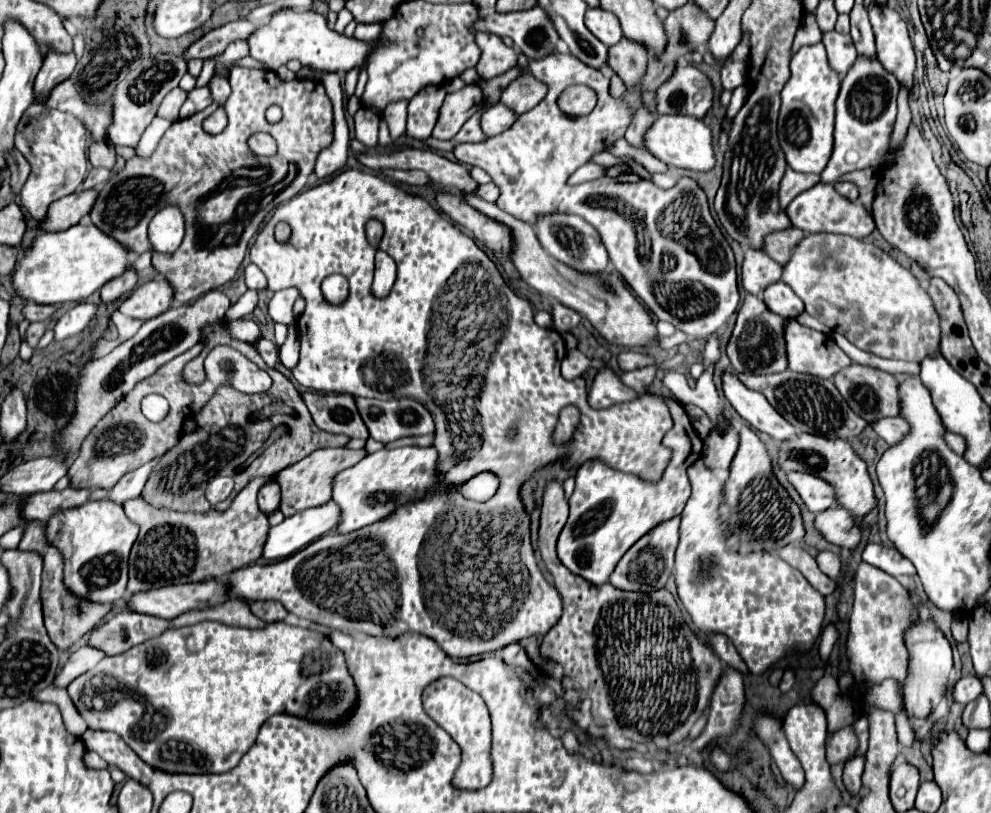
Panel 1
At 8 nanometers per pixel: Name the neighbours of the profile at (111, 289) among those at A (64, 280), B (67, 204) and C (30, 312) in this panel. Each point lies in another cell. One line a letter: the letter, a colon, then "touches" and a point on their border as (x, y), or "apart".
A: touches (116, 276)
B: apart
C: apart

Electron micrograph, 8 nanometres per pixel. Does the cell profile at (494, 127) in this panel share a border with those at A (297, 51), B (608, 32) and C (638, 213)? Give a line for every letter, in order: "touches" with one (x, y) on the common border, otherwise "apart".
A: apart
B: apart
C: touches (506, 130)

